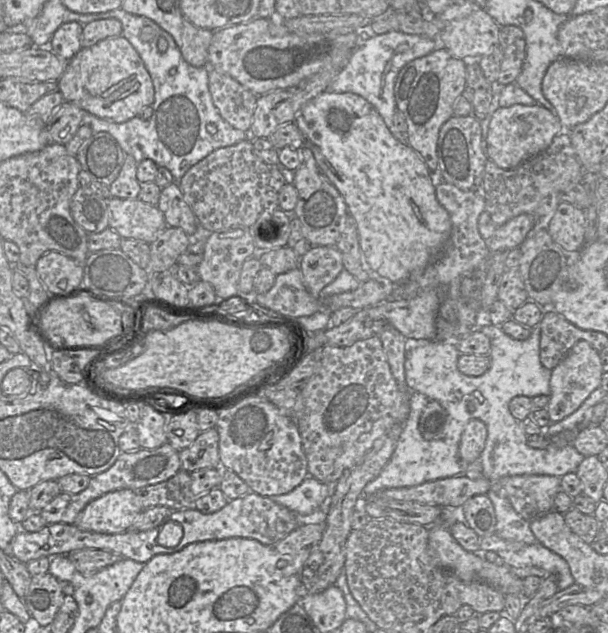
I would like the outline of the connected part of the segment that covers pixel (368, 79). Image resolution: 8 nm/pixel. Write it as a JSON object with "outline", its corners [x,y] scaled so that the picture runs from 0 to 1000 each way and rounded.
{"outline":[[[656,49],[615,55],[600,66],[590,66],[569,104],[541,134],[539,144],[574,145],[597,153],[615,167],[645,213],[660,226],[671,227],[671,210],[656,207],[646,194],[646,182],[653,175],[648,152],[651,123],[658,111],[673,98],[711,84],[722,73],[725,71],[720,63]]]}

